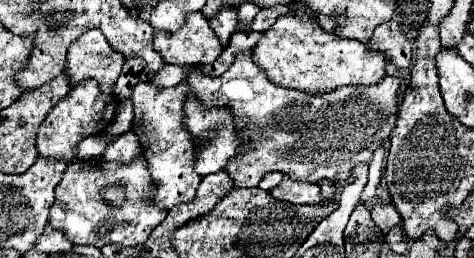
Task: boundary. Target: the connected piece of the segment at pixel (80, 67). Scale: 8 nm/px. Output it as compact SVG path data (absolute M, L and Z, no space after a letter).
M89 29L69 45L65 73L69 85L79 85L85 79L95 79L105 95L113 93L113 85L121 73L125 57L111 49L101 29Z

